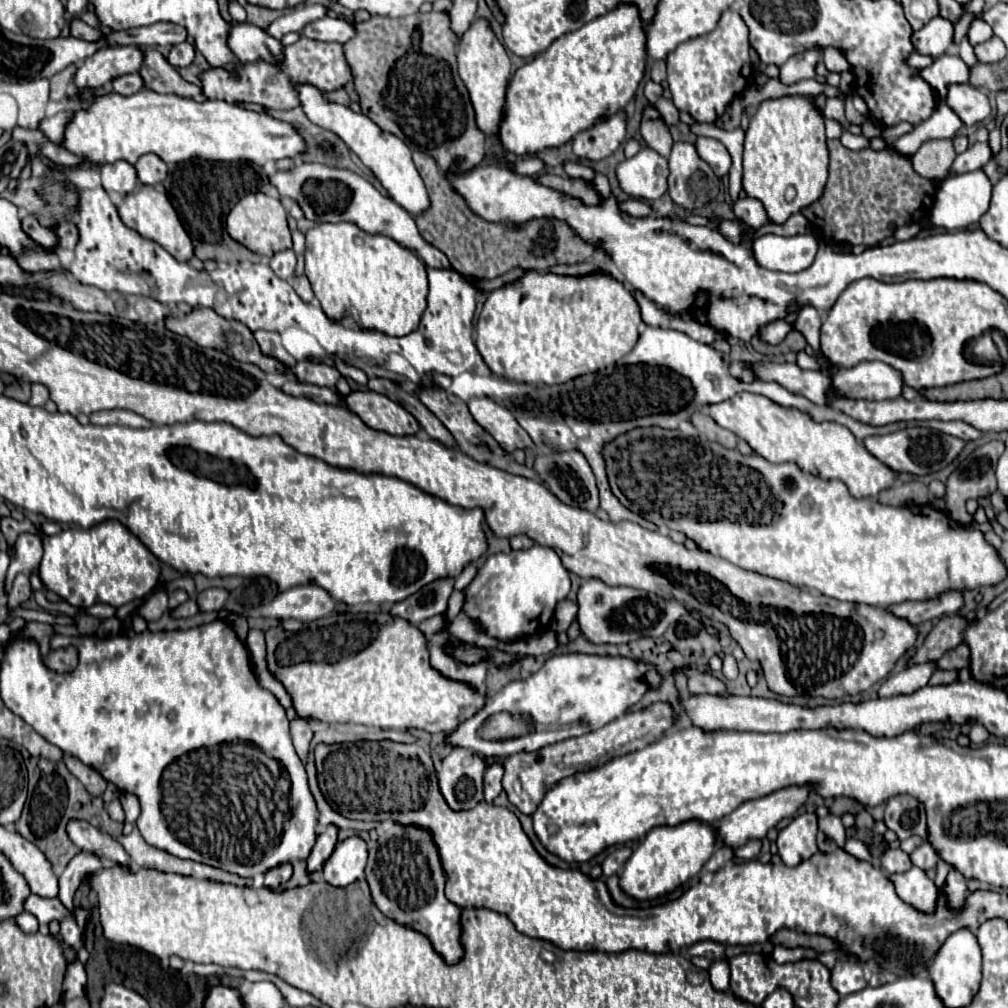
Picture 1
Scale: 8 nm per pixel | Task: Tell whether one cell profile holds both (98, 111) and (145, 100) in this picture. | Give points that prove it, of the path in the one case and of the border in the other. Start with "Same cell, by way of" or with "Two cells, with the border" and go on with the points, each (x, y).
Same cell, by way of (121, 108)

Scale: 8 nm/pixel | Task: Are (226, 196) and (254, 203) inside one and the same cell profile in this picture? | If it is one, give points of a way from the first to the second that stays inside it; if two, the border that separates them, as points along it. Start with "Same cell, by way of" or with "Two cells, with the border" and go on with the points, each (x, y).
Two cells, with the border (248, 249), (228, 235), (225, 228), (225, 220), (232, 207), (243, 196), (251, 192), (268, 192)

